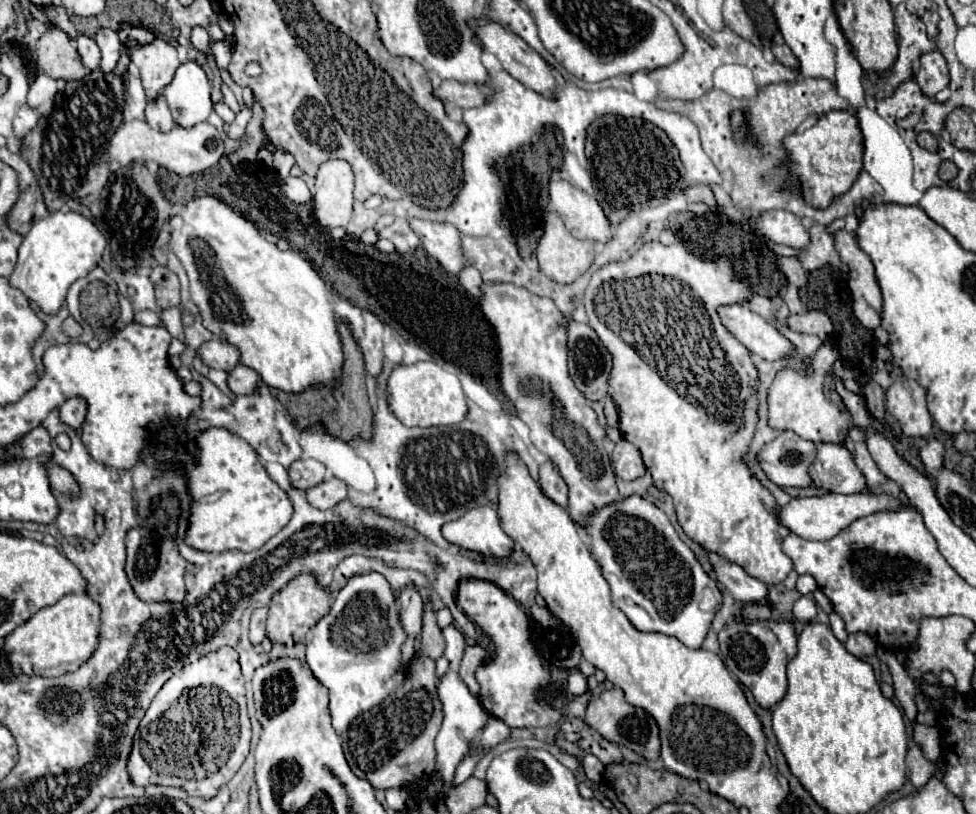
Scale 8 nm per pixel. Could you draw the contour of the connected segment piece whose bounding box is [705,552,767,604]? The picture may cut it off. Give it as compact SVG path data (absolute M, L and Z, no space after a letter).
M705 552L705 558L711 564L719 586L729 590L735 600L741 600L745 604L765 602L767 586L761 580L749 576L739 564L725 560L725 556L717 552Z

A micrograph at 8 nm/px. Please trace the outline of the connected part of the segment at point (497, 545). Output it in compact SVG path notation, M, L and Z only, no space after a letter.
M491 506L471 508L459 520L443 524L441 532L451 544L483 556L507 558L513 552L513 540L501 530L497 512Z

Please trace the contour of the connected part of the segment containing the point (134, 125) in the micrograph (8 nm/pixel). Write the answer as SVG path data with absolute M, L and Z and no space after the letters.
M131 120L117 128L107 148L105 160L114 170L117 170L118 166L129 166L133 162L153 160L171 172L187 176L187 174L197 174L215 166L221 160L223 152L225 152L225 132L217 130L209 122L195 124L193 128L181 128L179 124L175 124L169 132L157 132L149 128L149 124L143 120Z

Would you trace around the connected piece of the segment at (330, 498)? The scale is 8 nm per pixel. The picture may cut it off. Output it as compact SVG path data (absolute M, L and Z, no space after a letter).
M333 478L333 480L325 480L313 488L307 490L307 500L311 506L319 508L319 510L327 510L333 508L335 504L343 502L347 498L347 486L345 482Z

